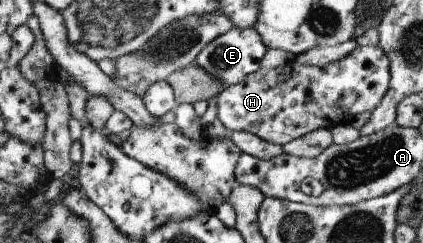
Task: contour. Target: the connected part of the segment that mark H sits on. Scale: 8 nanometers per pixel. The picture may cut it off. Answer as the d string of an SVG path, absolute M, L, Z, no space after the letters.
M380 44L373 46L362 46L357 45L355 50L348 54L345 58L338 60L337 62L332 62L331 65L327 65L324 67L318 67L313 65L302 65L297 62L297 60L293 60L286 64L285 66L277 67L276 69L259 69L257 72L251 73L248 77L245 77L243 82L239 84L230 86L225 90L221 91L219 96L217 96L218 100L218 111L220 119L223 121L223 124L227 129L232 131L249 131L261 138L264 138L267 142L275 143L278 145L285 146L289 144L292 140L301 138L306 134L312 133L313 131L324 129L325 127L329 129L333 129L336 124L340 124L343 122L348 122L351 117L354 117L355 114L363 114L363 112L372 113L380 104L381 101L384 100L384 96L388 93L389 87L391 85L392 80L392 72L391 72L391 62L388 54L382 49Z

